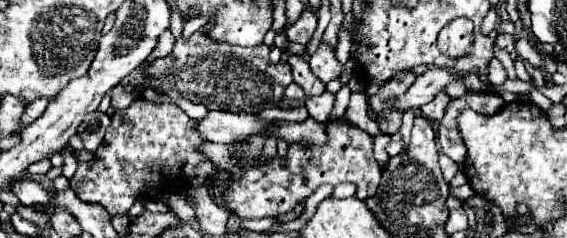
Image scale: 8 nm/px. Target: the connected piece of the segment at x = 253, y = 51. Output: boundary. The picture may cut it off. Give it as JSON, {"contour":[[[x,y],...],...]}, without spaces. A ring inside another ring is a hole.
{"contour":[[[206,29],[196,31],[190,39],[184,39],[184,37],[176,39],[172,53],[164,59],[156,59],[154,63],[150,63],[150,67],[144,73],[132,71],[128,77],[124,77],[110,91],[112,107],[126,109],[132,103],[134,87],[144,83],[146,75],[150,75],[152,81],[144,87],[156,87],[164,95],[178,91],[184,97],[188,97],[192,103],[202,103],[208,109],[246,111],[246,113],[260,113],[264,109],[264,103],[280,101],[280,97],[284,95],[284,89],[292,83],[290,65],[288,63],[278,63],[278,65],[270,63],[266,45],[238,47],[238,45],[218,43],[206,35]],[[264,77],[268,81],[272,81],[268,85],[268,89],[264,87]],[[264,91],[270,91],[272,97],[264,97]]]}

